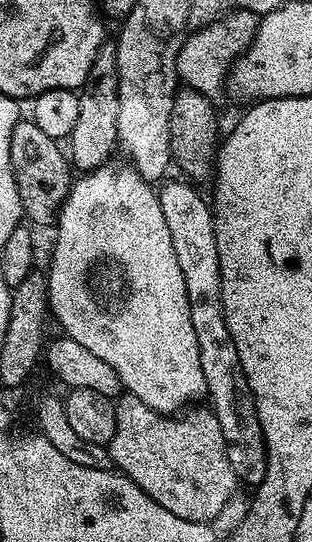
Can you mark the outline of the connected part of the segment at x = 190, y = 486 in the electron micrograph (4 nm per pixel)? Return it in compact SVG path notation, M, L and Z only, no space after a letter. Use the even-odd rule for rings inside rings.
M127 392L121 393L114 405L114 436L107 445L113 467L125 478L138 484L138 488L142 488L150 500L162 504L166 512L174 512L174 516L182 516L182 520L215 523L215 518L227 508L232 493L238 489L234 468L230 468L230 456L226 456L226 440L222 436L216 413L207 405L192 404L183 412L159 414L154 408L142 404L138 396Z

